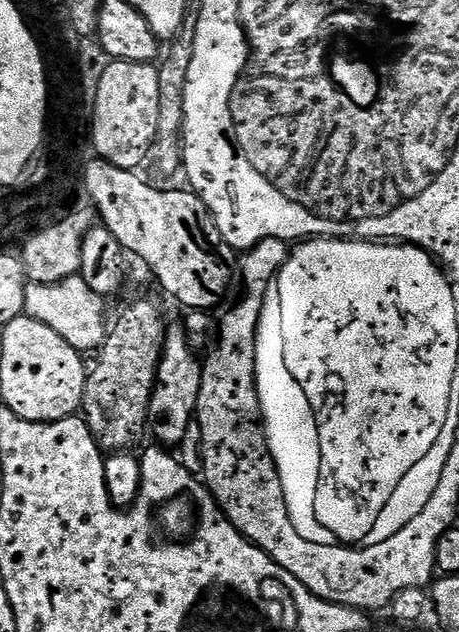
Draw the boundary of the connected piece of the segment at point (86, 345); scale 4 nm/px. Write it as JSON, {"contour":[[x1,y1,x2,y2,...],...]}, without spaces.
{"contour":[[83,277,64,279,58,283,25,284,25,314,55,329,55,333,59,333,59,337,63,337,67,345,82,353,96,352,105,342,105,303,106,300,90,289]]}

